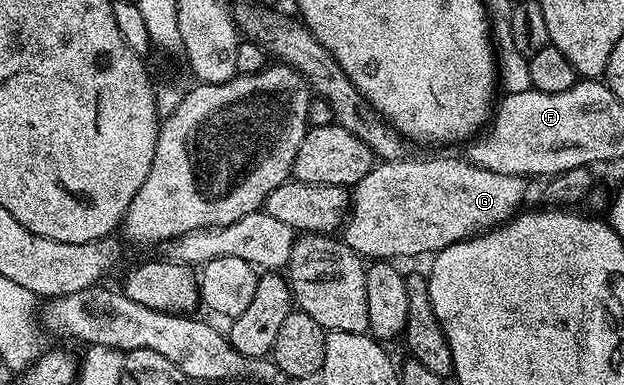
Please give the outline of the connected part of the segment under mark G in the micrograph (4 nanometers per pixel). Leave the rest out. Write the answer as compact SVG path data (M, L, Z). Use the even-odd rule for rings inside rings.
M465 157L458 158L406 158L401 160L382 160L370 169L363 178L358 181L357 186L352 190L352 205L348 211L348 217L341 227L340 238L347 246L366 260L399 260L398 258L414 258L417 254L427 254L433 256L438 251L448 248L457 242L463 242L465 238L472 238L476 234L481 234L487 230L493 230L495 226L501 226L510 221L515 214L519 213L522 201L526 198L525 177L516 174L501 174L492 172L488 168L474 166L471 162L466 161Z

